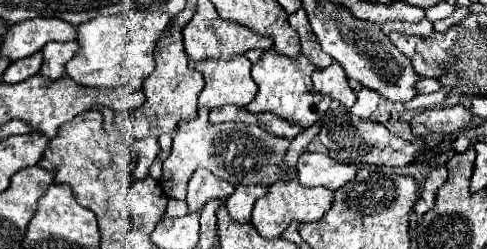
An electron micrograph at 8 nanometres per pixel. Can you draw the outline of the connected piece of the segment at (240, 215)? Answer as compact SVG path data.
M236 184L234 194L226 198L226 210L232 216L232 220L234 222L248 222L254 202L260 196L264 196L266 192L268 192L268 186L266 184L258 184L258 186Z

